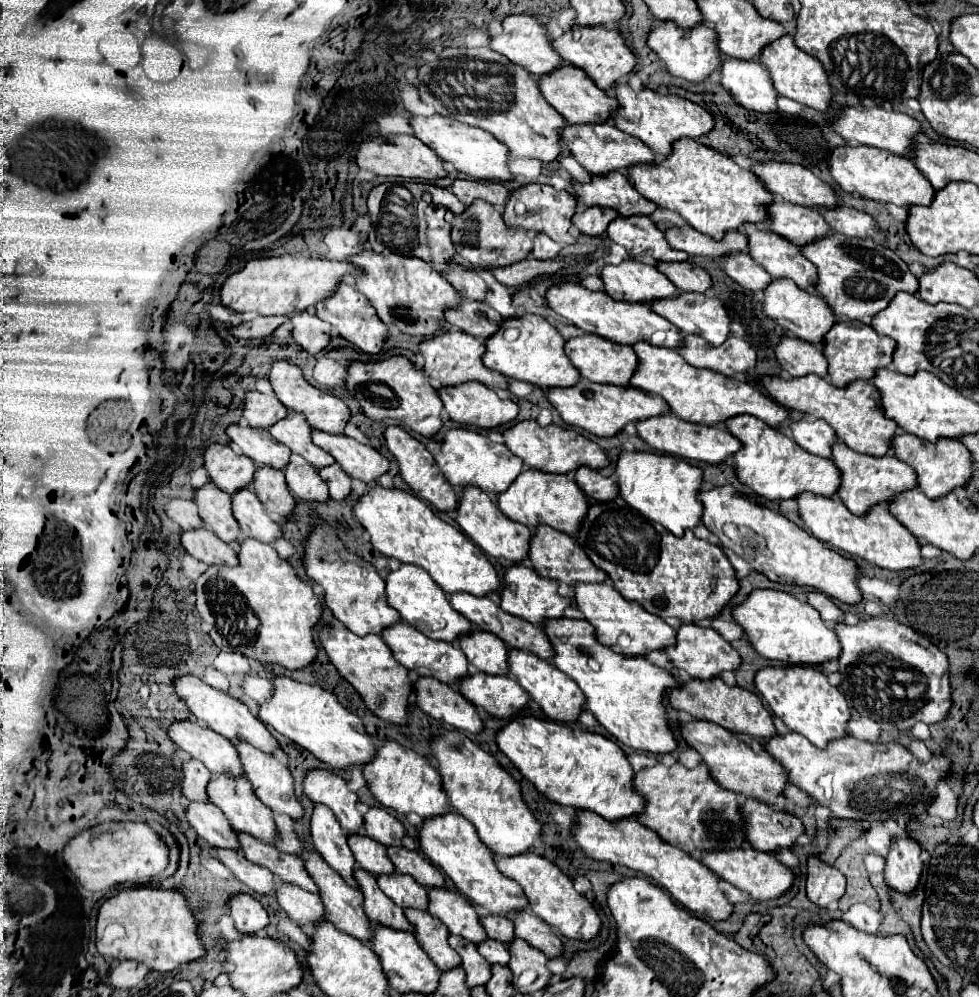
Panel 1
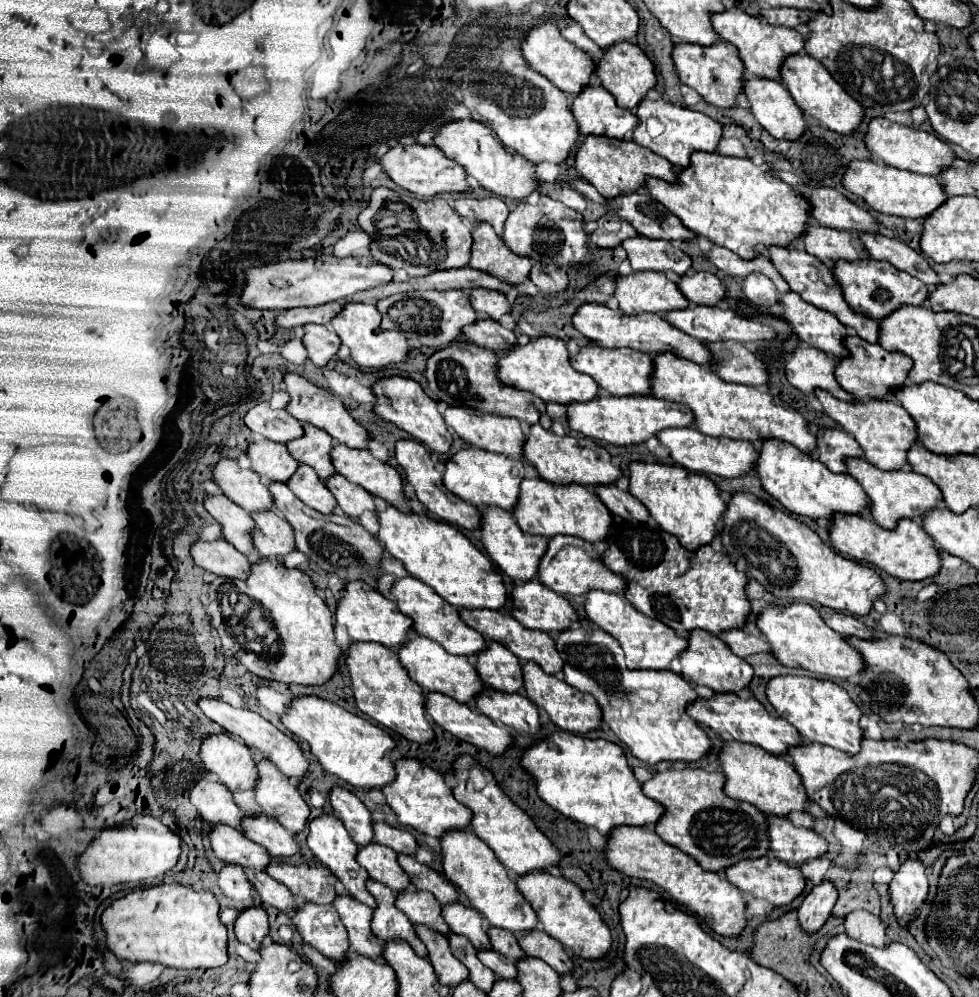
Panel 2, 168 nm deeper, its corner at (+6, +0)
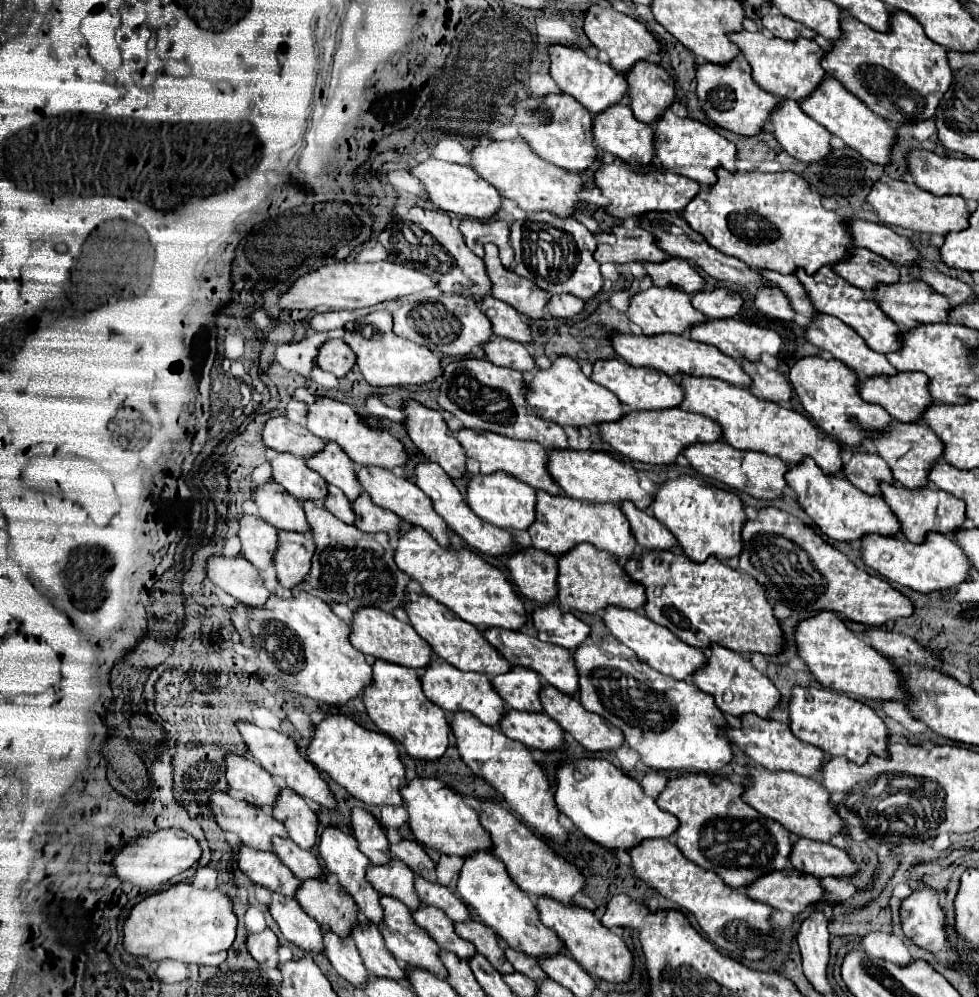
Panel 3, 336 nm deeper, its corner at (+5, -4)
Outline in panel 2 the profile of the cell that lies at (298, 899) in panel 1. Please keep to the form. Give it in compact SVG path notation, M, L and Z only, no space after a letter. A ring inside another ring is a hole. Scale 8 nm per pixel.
M302 903L300 913L292 917L292 923L302 939L318 949L324 957L340 963L348 955L348 935L334 905Z

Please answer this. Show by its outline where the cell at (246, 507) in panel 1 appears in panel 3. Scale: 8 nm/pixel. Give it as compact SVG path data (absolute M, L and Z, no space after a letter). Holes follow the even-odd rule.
M277 533L277 551L273 557L273 567L277 571L279 585L285 589L295 587L303 581L311 567L311 553L315 551L313 539L301 533Z

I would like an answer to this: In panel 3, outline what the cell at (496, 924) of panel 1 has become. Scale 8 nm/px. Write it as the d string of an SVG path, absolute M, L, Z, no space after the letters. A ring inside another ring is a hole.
M505 947L505 957L515 967L515 971L531 977L533 981L541 981L541 979L547 977L545 971L539 967L535 957L529 957L529 955L525 955L525 953L517 951L517 949L511 949L511 947Z

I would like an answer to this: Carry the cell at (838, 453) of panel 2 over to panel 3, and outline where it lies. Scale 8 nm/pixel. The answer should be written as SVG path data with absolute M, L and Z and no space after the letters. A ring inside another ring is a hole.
M855 451L849 459L849 463L843 463L841 475L869 495L881 493L879 491L881 481L893 483L893 475L889 471L889 465L879 455L865 453L865 451Z

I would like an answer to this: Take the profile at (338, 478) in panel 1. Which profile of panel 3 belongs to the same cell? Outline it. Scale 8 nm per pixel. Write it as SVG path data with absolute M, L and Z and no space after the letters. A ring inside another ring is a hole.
M361 493L361 497L357 497L357 501L351 503L357 523L355 527L361 531L391 531L391 529L399 529L399 517L395 513L391 513L389 509L381 509L379 505L373 505L373 501L367 497L367 493Z

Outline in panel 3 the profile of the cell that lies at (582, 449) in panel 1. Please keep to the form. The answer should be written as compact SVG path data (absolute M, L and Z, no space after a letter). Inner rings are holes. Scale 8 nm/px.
M575 449L549 451L547 471L553 477L553 481L561 487L561 491L573 499L585 499L595 503L633 501L643 511L651 505L651 499L653 499L651 493L639 487L635 469L605 451L575 451Z

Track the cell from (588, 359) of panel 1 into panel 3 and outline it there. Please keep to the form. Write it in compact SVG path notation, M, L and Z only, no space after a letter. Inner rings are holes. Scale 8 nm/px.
M599 359L593 363L591 379L601 383L611 393L617 395L621 405L627 411L645 411L645 409L669 409L677 407L683 401L683 391L675 383L673 377L665 377L665 373L655 373L653 369L637 369L621 359Z

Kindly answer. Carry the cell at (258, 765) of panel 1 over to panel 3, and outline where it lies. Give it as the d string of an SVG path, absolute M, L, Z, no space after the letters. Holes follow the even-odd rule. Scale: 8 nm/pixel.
M287 787L281 789L271 809L271 815L285 825L289 837L301 849L313 847L317 839L317 815L301 795L293 793Z

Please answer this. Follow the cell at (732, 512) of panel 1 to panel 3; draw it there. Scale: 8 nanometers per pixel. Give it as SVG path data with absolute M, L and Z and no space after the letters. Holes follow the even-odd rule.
M759 509L757 519L745 521L741 537L743 551L739 571L755 577L757 583L765 587L767 597L785 603L795 617L809 617L817 611L833 611L851 621L881 627L887 621L909 617L913 613L911 601L893 589L889 581L855 567L841 551L823 541L813 529L781 509Z

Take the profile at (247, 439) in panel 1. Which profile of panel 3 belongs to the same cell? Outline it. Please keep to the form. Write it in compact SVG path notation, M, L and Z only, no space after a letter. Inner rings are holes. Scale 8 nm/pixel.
M277 453L269 461L273 481L285 487L293 497L299 501L311 499L319 505L323 503L327 495L327 481L321 479L313 469L309 469L301 457L293 457L291 453Z

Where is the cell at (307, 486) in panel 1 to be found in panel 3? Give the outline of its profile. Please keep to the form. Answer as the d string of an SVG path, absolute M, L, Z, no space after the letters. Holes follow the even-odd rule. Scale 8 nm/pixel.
M329 485L329 497L325 497L325 509L329 509L329 513L333 513L337 519L345 521L345 523L353 523L355 521L355 513L351 509L349 499L341 493L341 489Z

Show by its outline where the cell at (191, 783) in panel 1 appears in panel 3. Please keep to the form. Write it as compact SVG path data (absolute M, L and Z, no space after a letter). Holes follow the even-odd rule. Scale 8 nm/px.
M225 791L211 793L209 807L217 825L223 831L235 833L239 841L247 847L267 851L271 849L271 839L275 835L287 835L285 827L279 821L275 821L267 811L247 801L239 801Z

